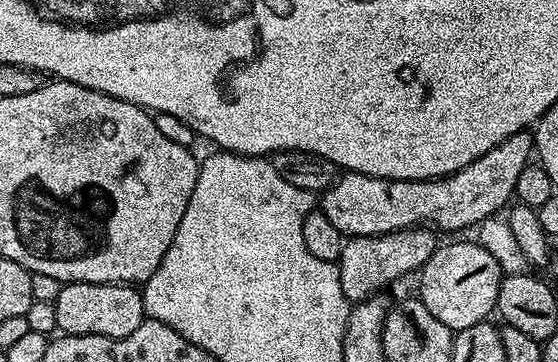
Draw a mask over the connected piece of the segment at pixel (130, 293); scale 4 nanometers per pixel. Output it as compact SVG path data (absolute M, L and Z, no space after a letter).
M70 281L61 284L58 299L54 303L58 314L57 330L70 337L102 335L103 337L125 337L146 320L144 294L135 284L82 283Z

